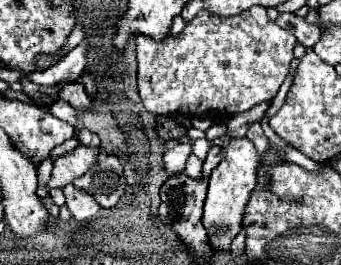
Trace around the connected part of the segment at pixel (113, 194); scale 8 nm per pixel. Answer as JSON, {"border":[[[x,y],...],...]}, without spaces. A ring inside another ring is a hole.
{"border":[[[106,155],[98,159],[96,165],[92,165],[82,177],[76,177],[72,185],[88,191],[100,207],[114,207],[126,187],[122,163],[116,155]]]}

